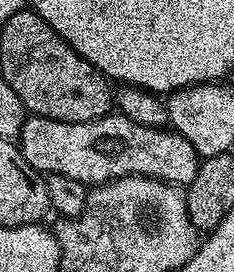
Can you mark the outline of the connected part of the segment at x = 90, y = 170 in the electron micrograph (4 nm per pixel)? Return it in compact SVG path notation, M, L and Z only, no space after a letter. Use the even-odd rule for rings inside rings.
M119 112L87 122L30 116L18 133L16 145L39 174L72 176L72 180L85 182L90 188L129 174L143 174L186 188L196 176L200 161L196 148L173 128L146 127Z

